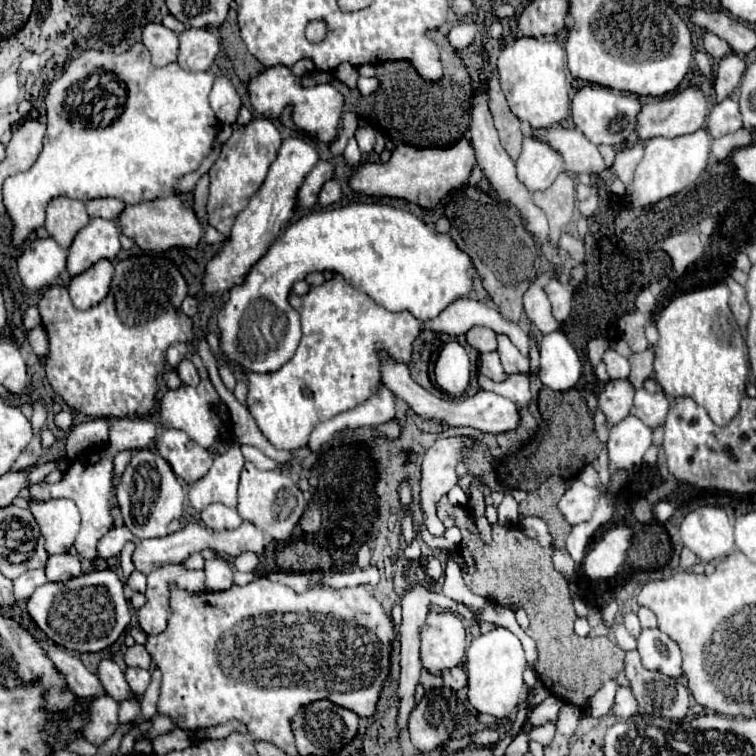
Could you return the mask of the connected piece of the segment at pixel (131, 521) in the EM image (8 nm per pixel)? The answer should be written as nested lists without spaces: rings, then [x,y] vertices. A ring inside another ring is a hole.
[[[137,450],[127,464],[119,486],[117,486],[117,502],[125,520],[125,526],[135,534],[135,538],[157,538],[167,536],[167,526],[171,520],[183,516],[183,500],[185,492],[173,474],[167,460],[159,456],[157,450]]]

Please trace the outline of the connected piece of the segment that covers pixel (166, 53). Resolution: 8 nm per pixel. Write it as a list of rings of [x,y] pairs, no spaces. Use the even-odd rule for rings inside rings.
[[[147,24],[143,30],[143,44],[151,52],[151,62],[155,66],[167,66],[177,60],[179,38],[163,24]]]

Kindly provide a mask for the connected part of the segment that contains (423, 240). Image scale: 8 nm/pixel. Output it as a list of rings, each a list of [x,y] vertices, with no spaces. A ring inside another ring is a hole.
[[[349,204],[343,208],[311,212],[289,224],[285,232],[271,244],[269,252],[251,268],[241,286],[231,288],[229,300],[219,312],[221,348],[225,362],[234,363],[243,373],[267,373],[281,368],[299,344],[301,324],[299,314],[289,306],[287,298],[291,286],[303,280],[311,272],[339,272],[347,282],[353,282],[357,290],[363,290],[369,298],[381,300],[381,306],[389,312],[409,310],[419,320],[433,320],[453,300],[463,298],[473,288],[473,260],[469,254],[459,250],[449,234],[435,232],[433,226],[417,218],[415,214],[393,208],[387,204]],[[267,298],[279,310],[285,312],[288,326],[279,347],[263,357],[263,364],[257,360],[247,364],[245,352],[241,352],[239,322],[249,302]],[[243,354],[243,358],[239,358]]]

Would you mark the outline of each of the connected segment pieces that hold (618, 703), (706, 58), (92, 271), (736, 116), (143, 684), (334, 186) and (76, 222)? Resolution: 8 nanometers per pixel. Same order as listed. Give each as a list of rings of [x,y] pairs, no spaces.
[[[619,688],[613,702],[613,714],[619,718],[631,718],[637,714],[637,700],[629,688]]]
[[[697,50],[694,54],[694,59],[699,70],[706,76],[706,78],[711,79],[713,76],[711,71],[712,61],[710,56],[705,51]]]
[[[99,260],[89,270],[73,276],[69,282],[69,296],[73,300],[73,306],[79,310],[87,310],[99,304],[99,300],[107,296],[111,276],[113,264],[109,260]]]
[[[727,96],[727,100],[713,106],[707,122],[707,130],[713,138],[721,138],[725,134],[737,132],[741,128],[741,112],[735,96]]]
[[[127,668],[127,684],[135,694],[143,694],[151,682],[151,672],[143,668]]]
[[[329,180],[327,184],[323,184],[323,188],[321,188],[321,192],[319,192],[319,204],[321,204],[321,206],[331,206],[331,204],[335,204],[339,198],[341,198],[341,186],[339,186],[339,182]]]
[[[55,198],[51,200],[51,204],[47,206],[47,220],[45,220],[45,228],[49,232],[49,236],[61,246],[61,248],[69,248],[75,234],[89,222],[91,218],[85,212],[85,204],[79,200],[71,200],[71,198]]]

